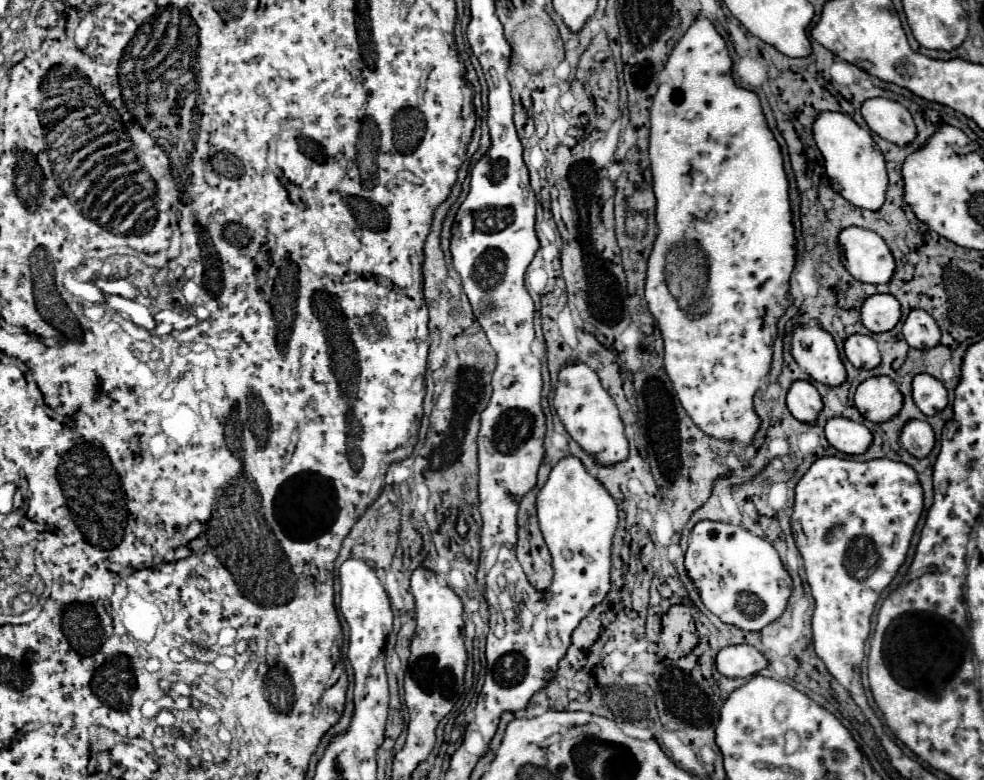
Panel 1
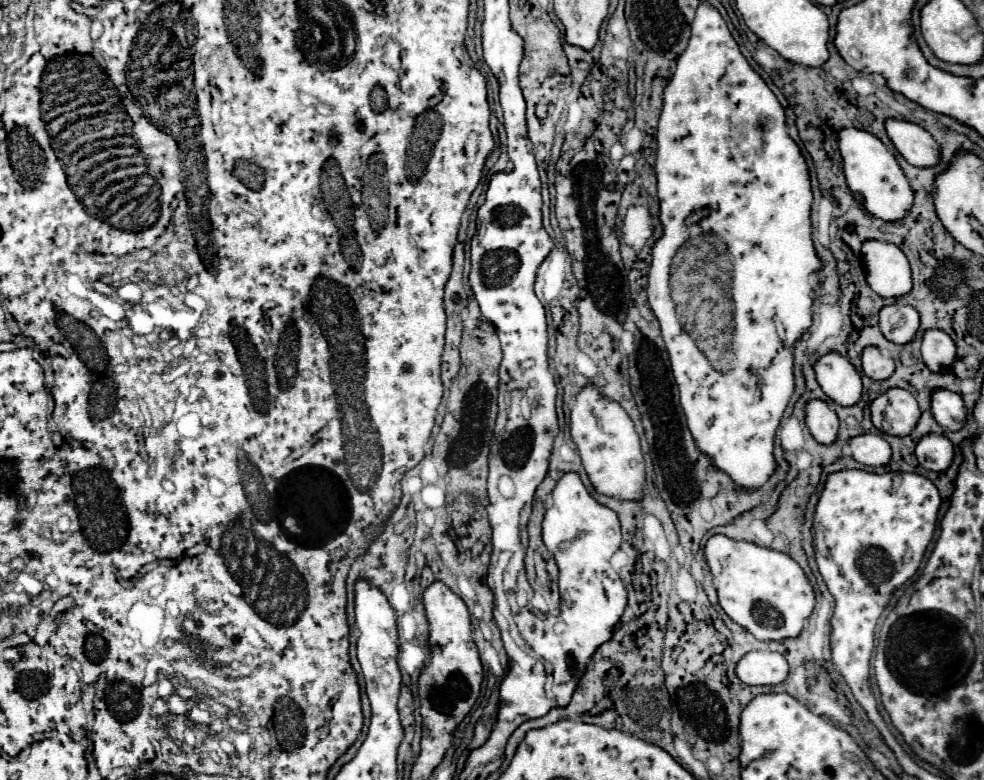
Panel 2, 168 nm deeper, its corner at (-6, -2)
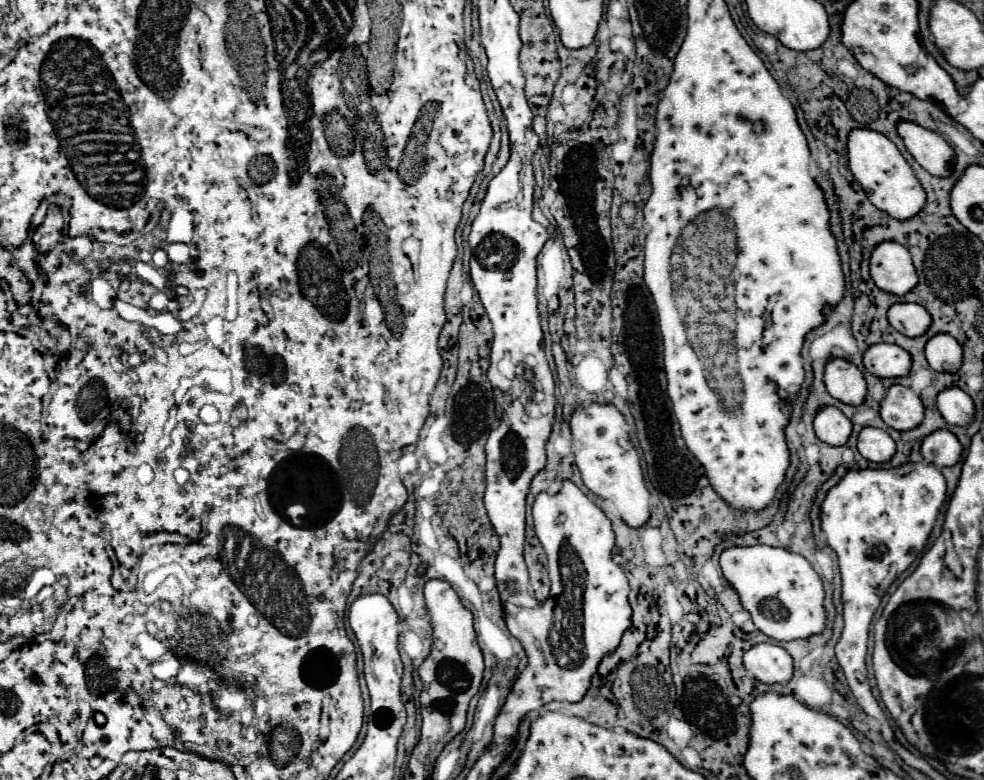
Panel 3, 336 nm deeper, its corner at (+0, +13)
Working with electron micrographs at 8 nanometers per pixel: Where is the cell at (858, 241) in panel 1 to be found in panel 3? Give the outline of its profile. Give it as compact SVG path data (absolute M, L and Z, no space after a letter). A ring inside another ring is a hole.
M882 241L870 255L870 275L874 283L888 293L904 295L918 283L910 253L896 241Z

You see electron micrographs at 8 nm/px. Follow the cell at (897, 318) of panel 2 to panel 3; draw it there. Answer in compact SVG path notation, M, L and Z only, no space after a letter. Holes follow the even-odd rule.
M894 303L888 309L888 323L906 337L918 337L928 329L930 315L922 305Z

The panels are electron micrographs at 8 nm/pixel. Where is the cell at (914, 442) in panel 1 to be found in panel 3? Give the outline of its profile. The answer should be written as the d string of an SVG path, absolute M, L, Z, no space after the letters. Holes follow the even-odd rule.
M938 429L922 439L920 451L928 463L940 469L940 467L950 467L960 459L962 445L954 433L950 433L948 429Z

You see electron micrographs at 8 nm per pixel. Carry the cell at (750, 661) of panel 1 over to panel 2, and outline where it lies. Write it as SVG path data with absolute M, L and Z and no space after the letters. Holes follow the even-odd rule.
M748 652L736 666L736 674L750 686L776 686L788 676L788 662L778 652Z

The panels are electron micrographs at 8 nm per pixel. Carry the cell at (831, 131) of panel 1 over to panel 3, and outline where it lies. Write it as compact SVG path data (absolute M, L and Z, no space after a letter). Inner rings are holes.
M860 127L852 129L848 135L848 167L854 179L866 191L870 203L878 207L880 211L888 213L890 217L910 219L922 209L926 201L926 193L920 181L914 177L902 153L896 149L896 145L886 135L872 131L872 129L860 129Z

